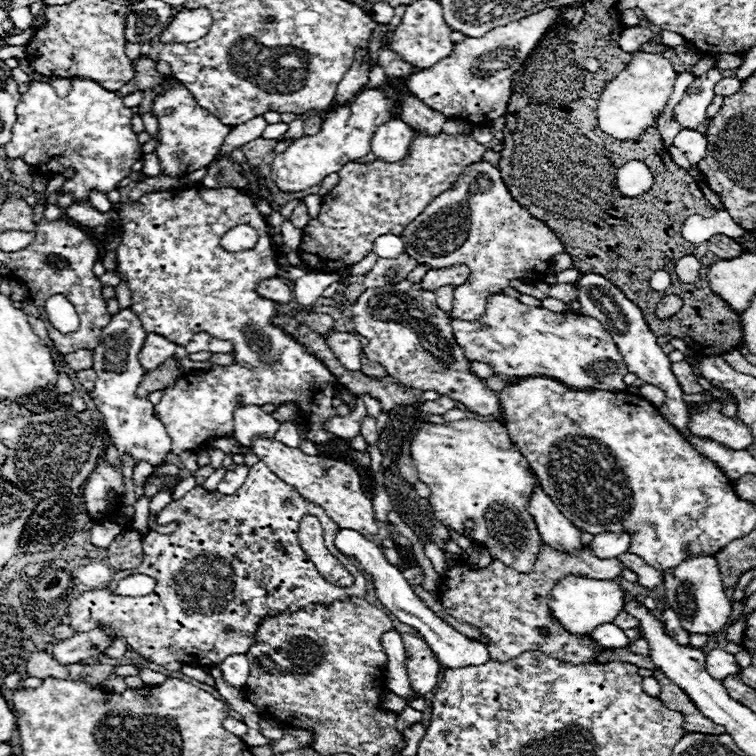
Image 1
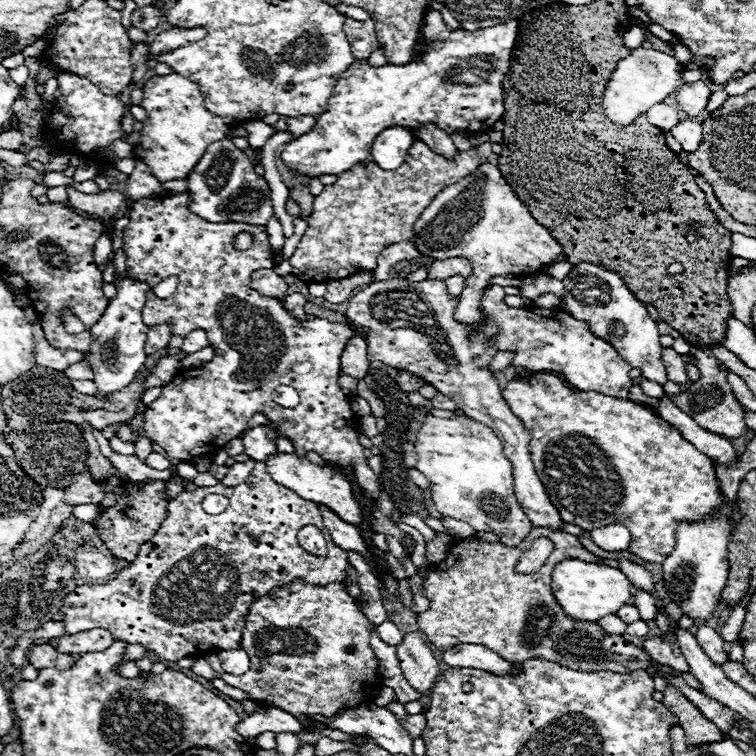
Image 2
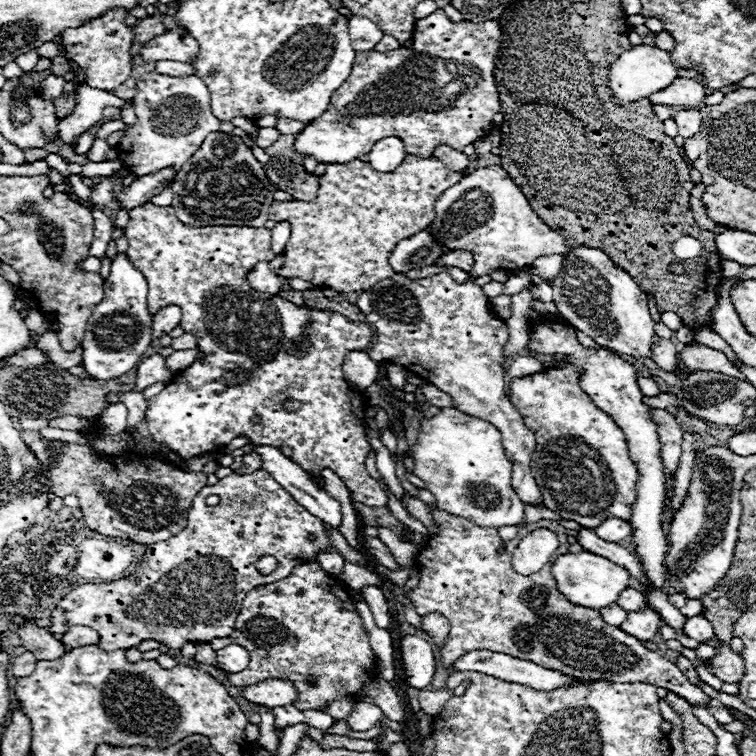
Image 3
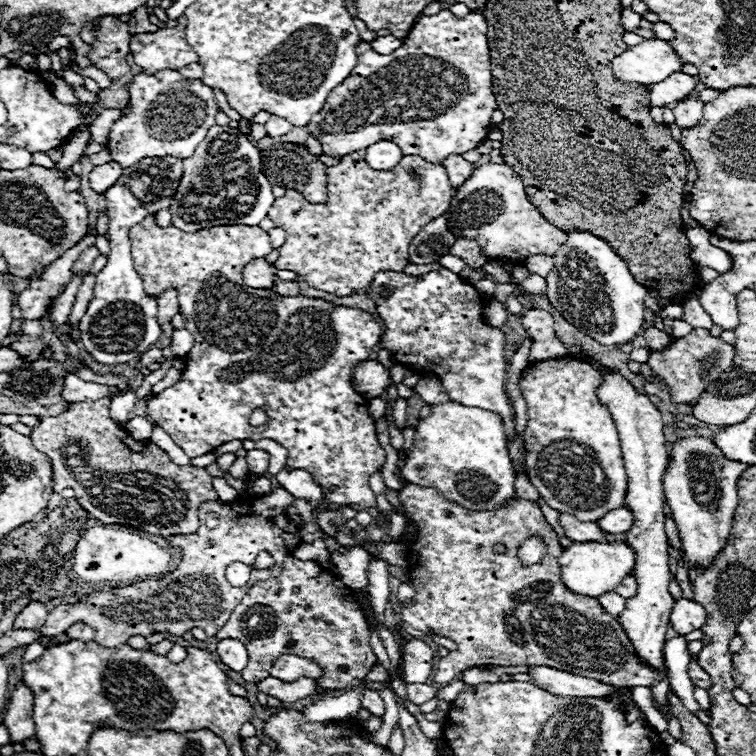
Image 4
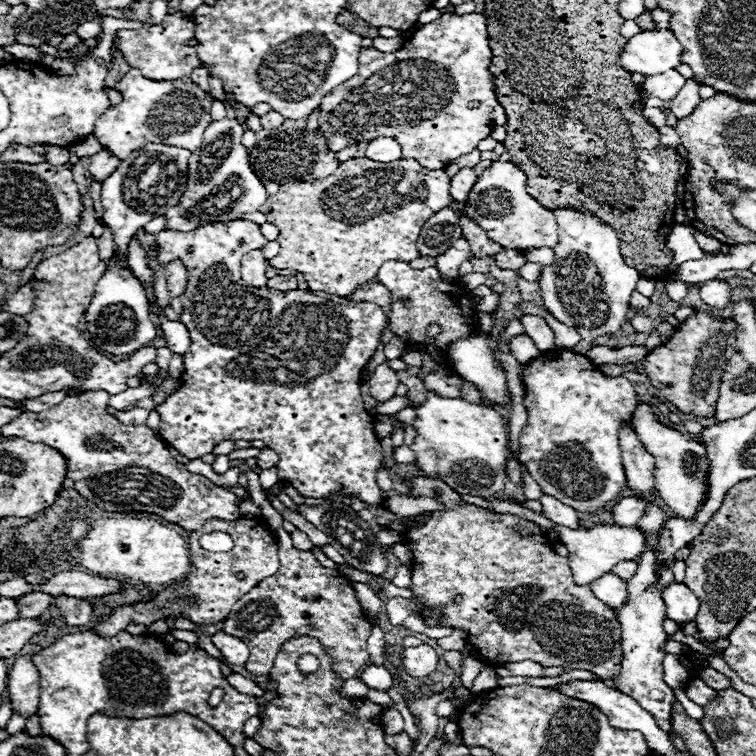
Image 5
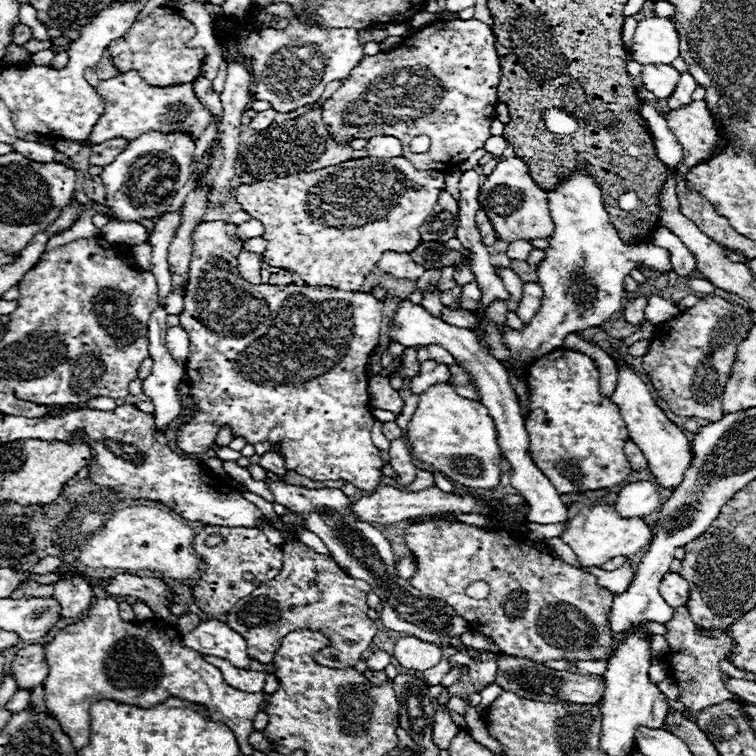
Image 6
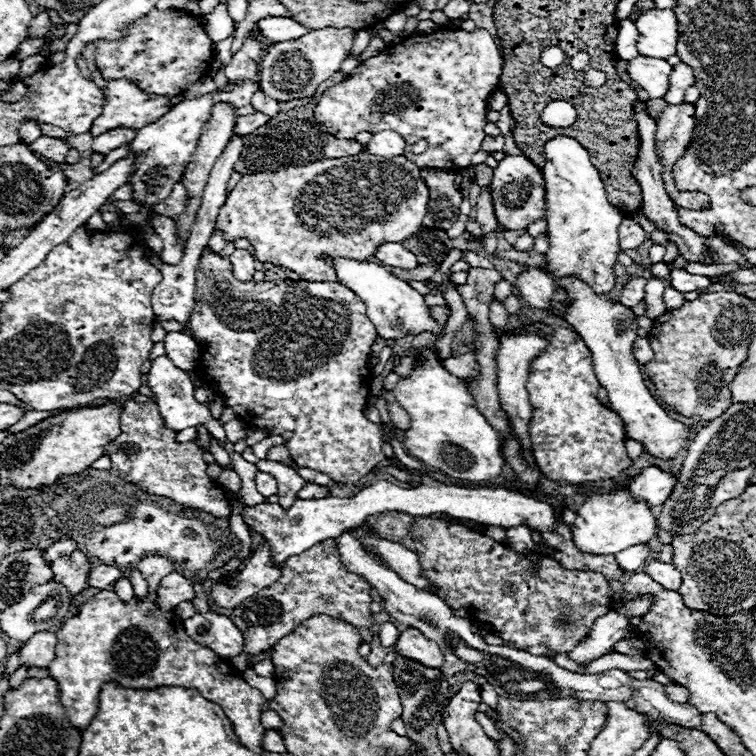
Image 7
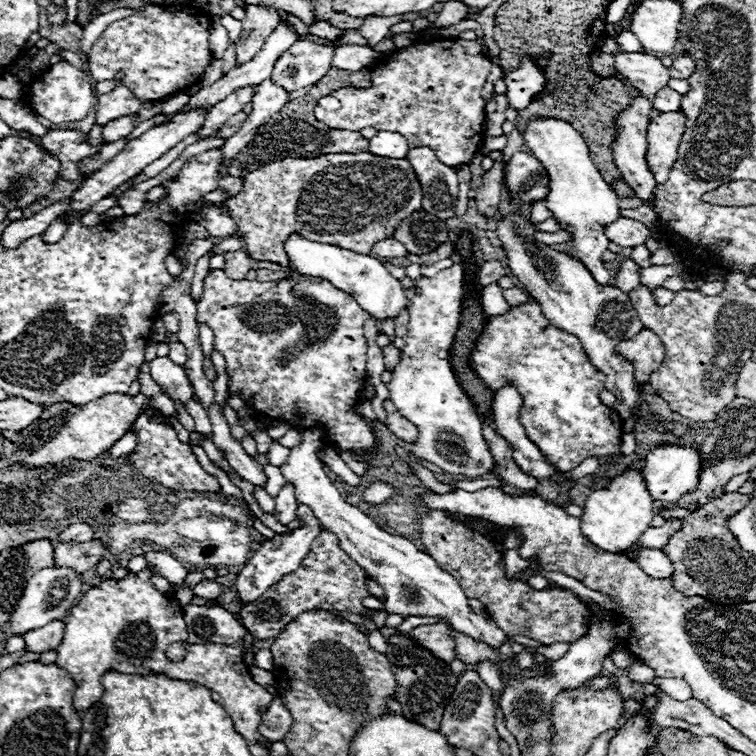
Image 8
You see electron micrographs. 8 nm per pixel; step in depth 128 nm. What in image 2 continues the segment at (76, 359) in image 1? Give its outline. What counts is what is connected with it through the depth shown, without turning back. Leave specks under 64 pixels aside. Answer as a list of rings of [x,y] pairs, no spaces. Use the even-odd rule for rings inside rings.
[[[29,306],[24,309],[24,312],[33,328],[35,338],[34,355],[40,366],[48,366],[48,368],[54,368],[54,370],[66,370],[68,366],[86,360],[84,352],[52,348],[44,338],[44,332],[34,308]]]

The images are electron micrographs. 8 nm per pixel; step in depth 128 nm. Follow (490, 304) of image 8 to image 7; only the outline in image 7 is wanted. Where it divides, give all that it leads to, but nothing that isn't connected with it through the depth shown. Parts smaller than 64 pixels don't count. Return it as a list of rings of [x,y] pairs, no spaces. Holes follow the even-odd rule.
[[[496,300],[490,306],[490,322],[496,328],[500,344],[502,344],[500,350],[498,350],[498,356],[496,356],[500,406],[512,418],[514,430],[516,430],[516,434],[522,440],[522,446],[524,446],[524,452],[528,454],[528,460],[534,462],[532,450],[530,450],[530,438],[528,438],[528,422],[532,418],[532,404],[530,404],[530,396],[528,396],[528,390],[526,390],[526,380],[528,380],[528,374],[530,374],[530,362],[548,346],[548,338],[542,338],[542,336],[530,334],[530,332],[514,334],[514,330],[508,328],[508,313],[504,310],[504,306],[500,302],[496,302]]]

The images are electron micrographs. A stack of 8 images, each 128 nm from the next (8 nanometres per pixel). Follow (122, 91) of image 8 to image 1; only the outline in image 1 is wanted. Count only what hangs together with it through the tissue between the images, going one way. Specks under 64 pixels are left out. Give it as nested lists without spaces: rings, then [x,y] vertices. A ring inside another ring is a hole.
[[[174,84],[168,86],[162,94],[156,96],[152,112],[158,118],[160,124],[160,146],[156,148],[156,156],[160,158],[162,164],[162,174],[166,176],[184,176],[190,174],[206,164],[212,162],[216,152],[220,150],[226,134],[230,132],[230,126],[222,124],[220,118],[210,114],[208,110],[200,108],[194,96],[188,92],[186,86]]]

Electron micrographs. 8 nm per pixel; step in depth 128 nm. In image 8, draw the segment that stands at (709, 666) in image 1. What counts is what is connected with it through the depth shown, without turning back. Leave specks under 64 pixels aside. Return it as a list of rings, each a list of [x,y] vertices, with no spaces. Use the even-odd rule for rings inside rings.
[[[642,550],[636,562],[648,576],[662,578],[662,580],[672,580],[674,566],[662,550]]]

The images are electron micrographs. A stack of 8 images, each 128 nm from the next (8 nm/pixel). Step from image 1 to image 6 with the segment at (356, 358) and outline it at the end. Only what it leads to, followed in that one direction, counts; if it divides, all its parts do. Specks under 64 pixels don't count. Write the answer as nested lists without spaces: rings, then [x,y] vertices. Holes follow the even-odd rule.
[[[380,374],[372,376],[368,380],[368,392],[370,392],[370,402],[376,408],[390,410],[390,412],[400,412],[402,410],[402,398],[400,394],[390,386],[390,378],[384,378]]]

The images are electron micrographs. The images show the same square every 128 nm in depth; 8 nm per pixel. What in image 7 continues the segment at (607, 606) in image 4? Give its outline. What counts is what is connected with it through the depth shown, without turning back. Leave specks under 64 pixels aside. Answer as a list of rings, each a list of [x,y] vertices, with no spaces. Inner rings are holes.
[[[630,546],[628,550],[616,554],[616,560],[620,562],[622,570],[632,574],[632,572],[640,572],[644,568],[644,562],[650,554],[650,548],[648,546]]]

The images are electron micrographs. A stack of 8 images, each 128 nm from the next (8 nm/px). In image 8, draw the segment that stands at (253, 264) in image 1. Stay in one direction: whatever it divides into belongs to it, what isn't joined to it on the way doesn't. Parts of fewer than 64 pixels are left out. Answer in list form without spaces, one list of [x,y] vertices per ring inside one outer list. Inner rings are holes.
[[[210,270],[204,278],[204,292],[202,298],[198,300],[198,314],[196,322],[208,324],[214,332],[214,350],[218,350],[224,360],[226,360],[226,370],[228,370],[228,390],[230,394],[240,394],[244,404],[254,408],[252,414],[256,420],[278,420],[286,422],[292,428],[322,428],[324,430],[324,444],[336,448],[336,452],[348,452],[354,458],[360,458],[364,454],[372,454],[376,450],[376,436],[370,424],[356,412],[356,404],[362,398],[362,388],[366,386],[366,352],[368,352],[368,342],[364,338],[364,322],[368,320],[368,312],[360,308],[360,304],[344,290],[334,288],[328,280],[324,278],[310,278],[304,274],[294,274],[292,278],[284,278],[278,282],[250,282],[250,280],[230,280],[224,270]]]

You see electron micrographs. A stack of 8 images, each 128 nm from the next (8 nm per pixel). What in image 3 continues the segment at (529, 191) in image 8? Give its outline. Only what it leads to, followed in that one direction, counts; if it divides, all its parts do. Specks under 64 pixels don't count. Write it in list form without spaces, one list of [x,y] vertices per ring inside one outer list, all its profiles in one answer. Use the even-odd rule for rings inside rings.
[[[486,166],[466,174],[456,186],[444,190],[434,204],[434,212],[436,218],[430,222],[432,238],[446,250],[468,250],[474,256],[470,278],[492,270],[526,270],[536,258],[568,252],[564,238],[536,216],[502,166]]]

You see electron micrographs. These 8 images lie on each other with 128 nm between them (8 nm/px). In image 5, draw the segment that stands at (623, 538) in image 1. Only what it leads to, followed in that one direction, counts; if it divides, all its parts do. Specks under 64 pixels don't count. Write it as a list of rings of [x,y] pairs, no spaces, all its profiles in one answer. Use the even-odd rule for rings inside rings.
[[[626,496],[612,508],[612,522],[616,522],[618,526],[636,526],[642,514],[644,502],[634,496]]]

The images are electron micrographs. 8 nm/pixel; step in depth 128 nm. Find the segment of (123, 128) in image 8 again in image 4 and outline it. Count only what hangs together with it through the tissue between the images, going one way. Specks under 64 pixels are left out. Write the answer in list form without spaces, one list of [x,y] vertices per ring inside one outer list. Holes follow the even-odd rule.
[[[116,162],[104,164],[104,166],[96,166],[90,172],[90,188],[98,194],[104,194],[110,186],[116,184],[116,180],[122,176],[122,168]]]

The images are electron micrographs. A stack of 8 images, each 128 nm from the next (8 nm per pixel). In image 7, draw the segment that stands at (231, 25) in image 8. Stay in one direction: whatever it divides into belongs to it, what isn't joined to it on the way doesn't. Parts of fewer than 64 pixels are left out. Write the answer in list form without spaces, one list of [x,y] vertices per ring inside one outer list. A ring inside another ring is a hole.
[[[230,36],[230,38],[214,44],[214,56],[222,63],[223,67],[227,66],[232,58],[231,45],[233,40],[234,38]]]

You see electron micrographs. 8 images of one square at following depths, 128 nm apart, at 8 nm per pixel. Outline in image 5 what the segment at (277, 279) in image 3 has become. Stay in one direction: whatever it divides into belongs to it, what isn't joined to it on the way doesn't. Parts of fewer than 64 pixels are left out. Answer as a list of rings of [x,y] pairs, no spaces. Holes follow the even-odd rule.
[[[252,250],[252,254],[246,254],[242,258],[242,278],[248,286],[254,288],[266,286],[268,282],[266,270],[268,270],[268,260],[262,256],[260,250]]]

